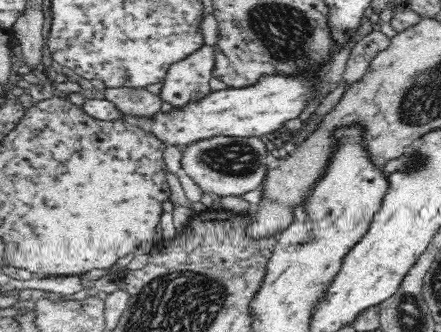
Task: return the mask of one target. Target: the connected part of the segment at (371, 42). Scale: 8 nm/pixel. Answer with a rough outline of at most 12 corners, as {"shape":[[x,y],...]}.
{"shape":[[381,31],[364,36],[349,54],[341,82],[361,79],[371,60],[390,46]]}

